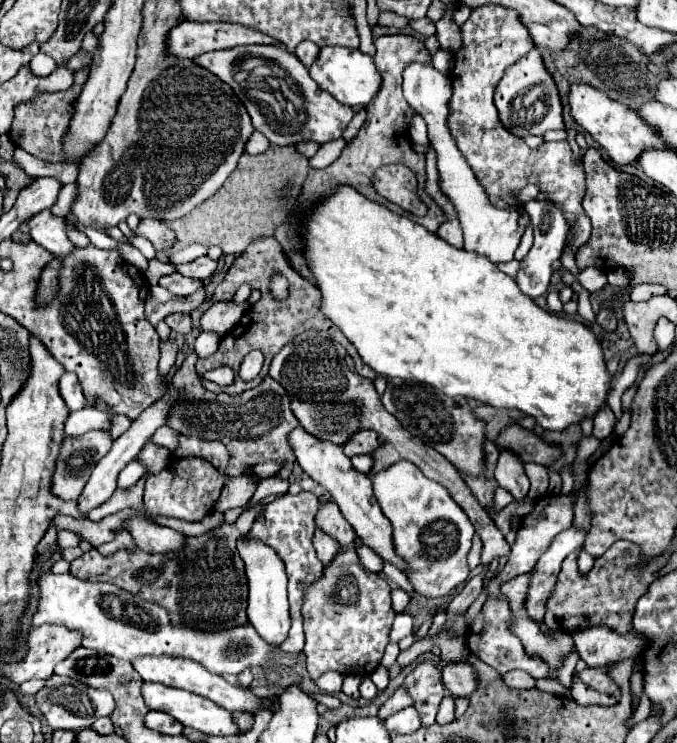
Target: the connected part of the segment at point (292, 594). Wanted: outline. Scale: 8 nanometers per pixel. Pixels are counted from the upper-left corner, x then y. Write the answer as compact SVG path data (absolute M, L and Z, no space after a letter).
M310 491L298 493L298 495L286 493L286 495L276 497L270 505L264 507L264 511L256 517L256 521L252 525L252 531L250 531L250 535L258 537L264 543L268 543L270 547L274 547L278 551L278 555L282 557L284 565L286 565L292 627L290 627L290 633L288 633L286 641L280 645L282 651L302 651L302 647L304 647L304 631L302 631L302 615L300 615L302 589L304 589L304 585L310 585L316 579L320 579L320 575L324 571L324 565L316 557L314 545L312 545L314 515L316 515L316 495L314 493L310 493Z

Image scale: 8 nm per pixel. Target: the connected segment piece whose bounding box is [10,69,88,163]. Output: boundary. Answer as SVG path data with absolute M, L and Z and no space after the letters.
M88 69L76 71L74 73L74 85L66 91L58 93L42 93L36 101L24 103L16 107L16 119L12 123L10 137L12 141L22 147L24 151L48 161L48 163L60 163L60 161L70 161L68 155L64 155L62 139L64 131L68 131L68 119L72 119L72 103L76 103L76 95L80 95L84 83L88 79Z

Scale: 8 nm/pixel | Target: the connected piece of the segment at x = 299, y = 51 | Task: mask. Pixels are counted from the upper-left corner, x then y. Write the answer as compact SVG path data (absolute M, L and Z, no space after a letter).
M304 41L304 43L300 43L298 47L296 47L296 57L306 65L306 67L310 67L314 61L316 61L316 55L320 53L320 47L318 45L314 45L312 41Z

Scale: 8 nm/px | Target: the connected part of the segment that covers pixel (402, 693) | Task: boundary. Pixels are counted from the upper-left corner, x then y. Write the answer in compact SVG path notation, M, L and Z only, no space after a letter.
M400 685L400 687L396 689L396 693L380 707L378 717L380 717L380 719L388 719L388 717L394 715L396 711L400 711L400 709L404 709L404 707L410 707L410 705L412 705L412 697L408 695L406 687Z

